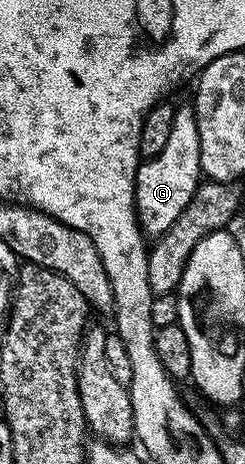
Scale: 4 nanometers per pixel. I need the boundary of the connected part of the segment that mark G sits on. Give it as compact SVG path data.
M175 107L172 131L164 150L151 160L142 160L134 179L134 208L138 212L138 224L147 237L163 236L184 214L188 202L192 202L194 191L203 179L200 166L200 130L196 130L193 107Z

